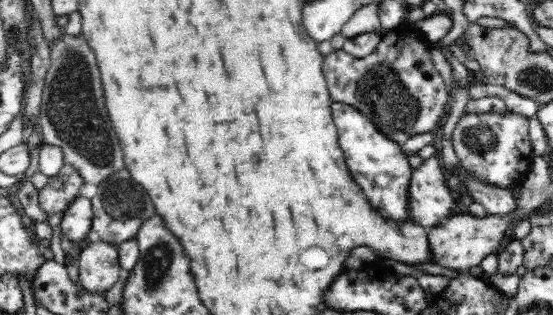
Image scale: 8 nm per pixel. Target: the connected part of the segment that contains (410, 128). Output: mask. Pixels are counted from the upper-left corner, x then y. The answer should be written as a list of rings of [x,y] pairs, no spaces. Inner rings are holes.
[[[399,24],[383,33],[377,46],[363,58],[335,49],[322,60],[332,102],[354,106],[399,145],[417,133],[432,133],[441,124],[449,102],[448,87],[431,61],[433,46],[417,26]]]

